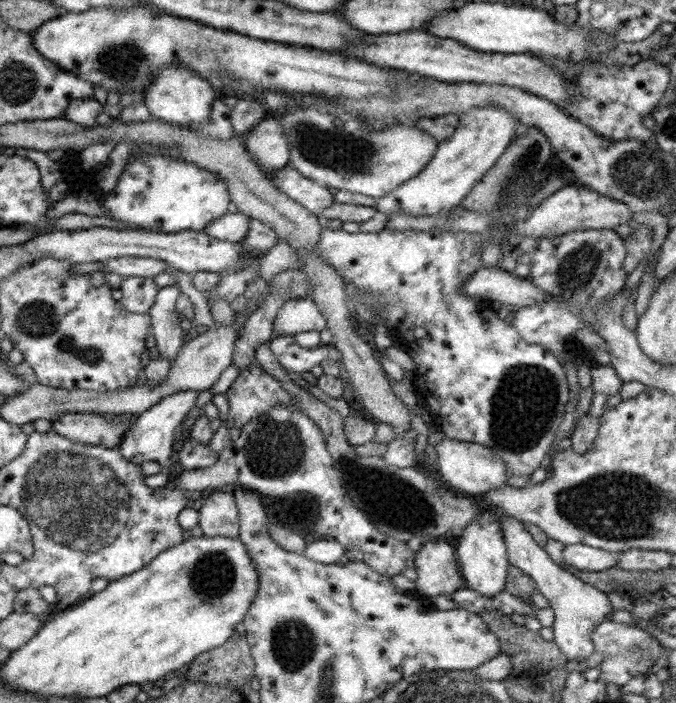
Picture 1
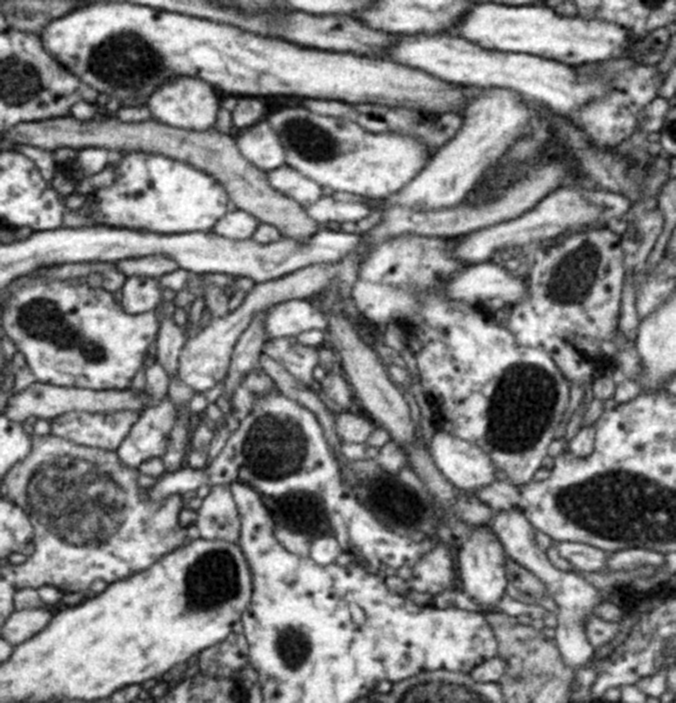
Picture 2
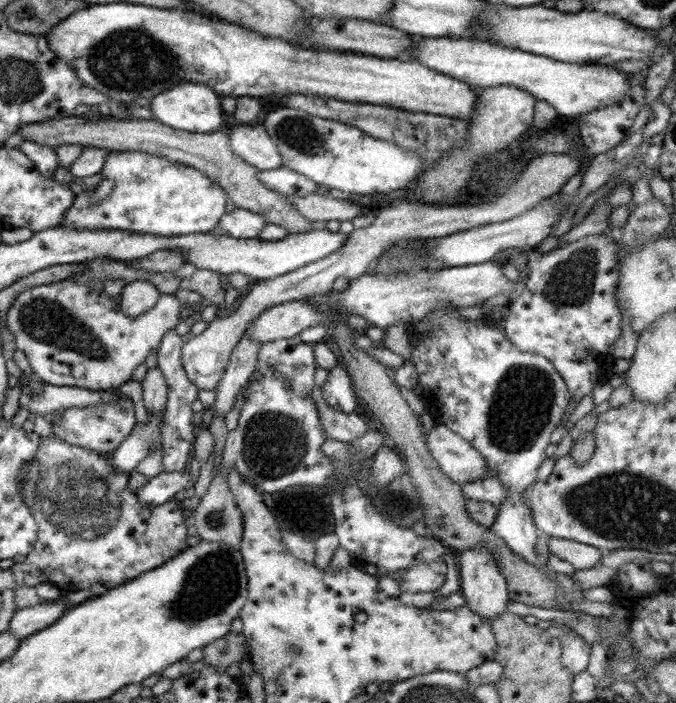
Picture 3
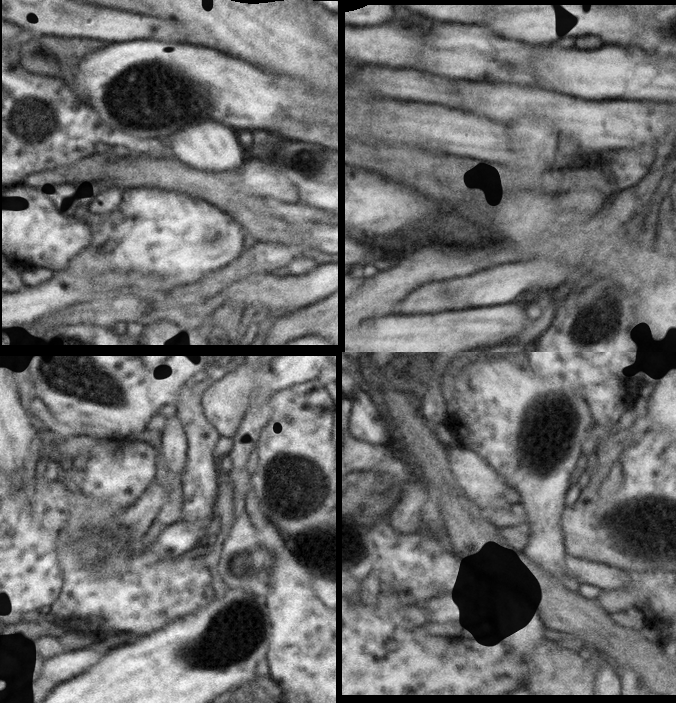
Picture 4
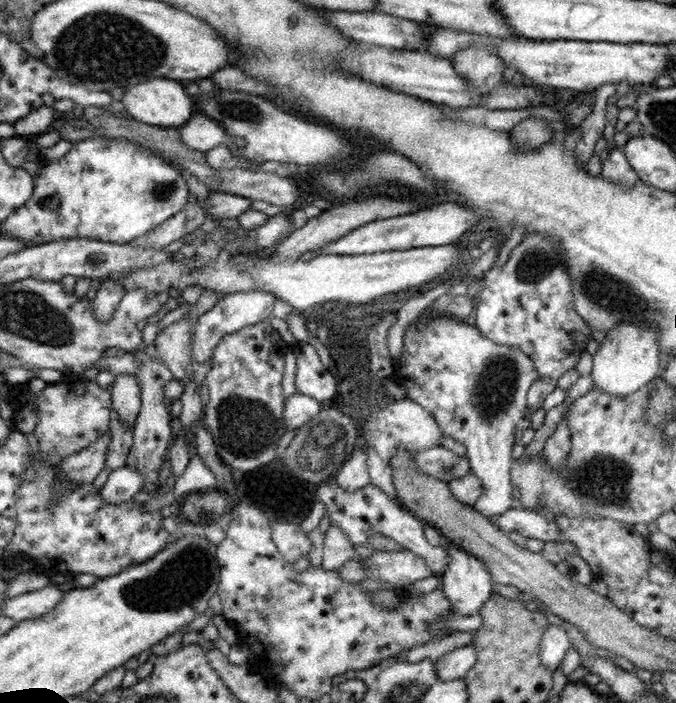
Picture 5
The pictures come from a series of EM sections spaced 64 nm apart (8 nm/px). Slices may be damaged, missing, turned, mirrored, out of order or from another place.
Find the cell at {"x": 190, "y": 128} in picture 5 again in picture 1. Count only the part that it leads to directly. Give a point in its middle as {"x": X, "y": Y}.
{"x": 266, "y": 144}

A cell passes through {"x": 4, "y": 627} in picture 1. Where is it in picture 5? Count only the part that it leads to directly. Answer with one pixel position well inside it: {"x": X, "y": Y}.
{"x": 33, "y": 606}

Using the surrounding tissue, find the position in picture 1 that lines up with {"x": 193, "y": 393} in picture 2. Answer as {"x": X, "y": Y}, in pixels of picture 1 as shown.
{"x": 193, "y": 393}

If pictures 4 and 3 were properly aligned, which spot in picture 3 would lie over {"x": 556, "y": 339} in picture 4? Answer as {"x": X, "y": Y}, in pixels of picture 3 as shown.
{"x": 530, "y": 300}

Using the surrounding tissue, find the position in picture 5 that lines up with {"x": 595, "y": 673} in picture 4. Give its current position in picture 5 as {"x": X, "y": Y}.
{"x": 542, "y": 627}

